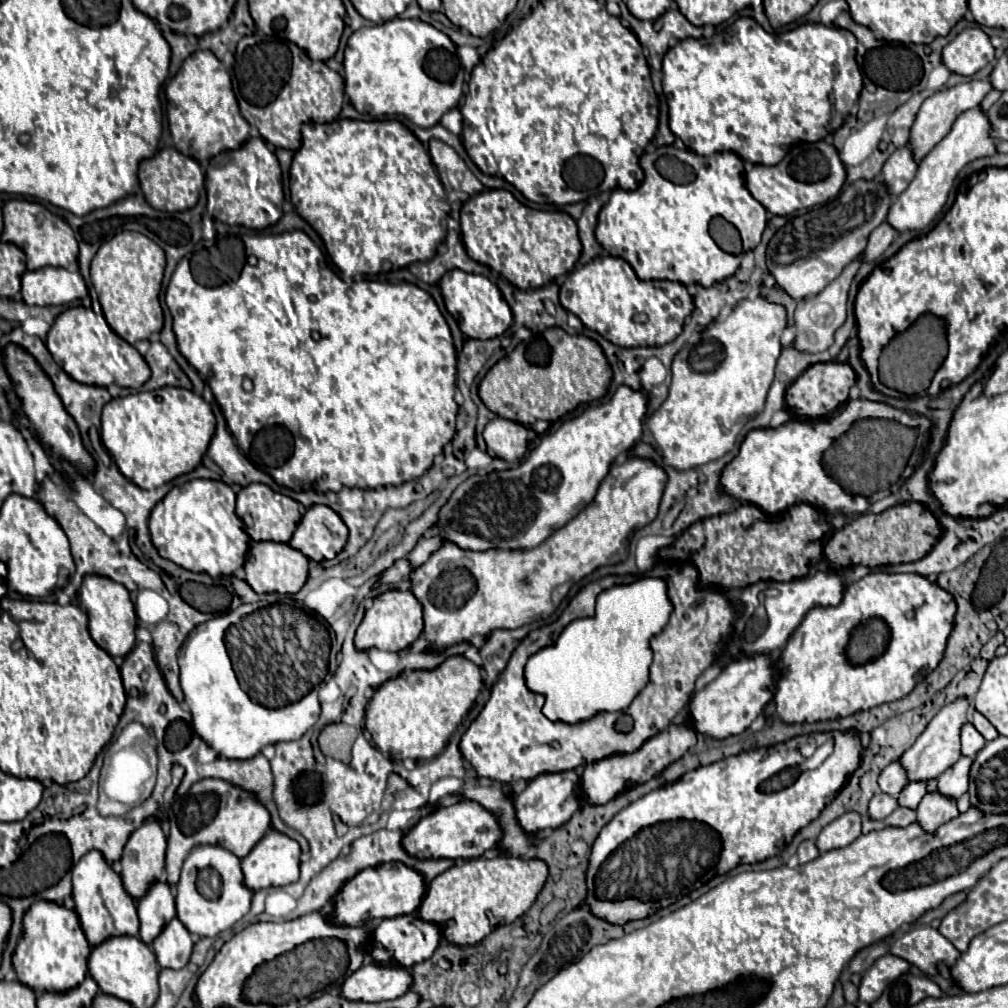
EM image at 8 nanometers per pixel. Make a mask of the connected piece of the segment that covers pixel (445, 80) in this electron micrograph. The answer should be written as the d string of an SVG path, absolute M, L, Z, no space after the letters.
M393 18L377 26L359 28L349 36L345 48L345 60L343 60L345 94L349 96L355 110L361 114L365 112L371 116L401 114L421 128L431 128L441 120L441 116L447 110L457 106L463 94L465 70L461 66L461 60L455 56L457 56L457 46L451 42L451 38L423 20Z

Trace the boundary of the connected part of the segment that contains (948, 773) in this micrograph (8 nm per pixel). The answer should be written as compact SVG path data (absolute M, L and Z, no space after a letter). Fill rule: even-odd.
M961 756L951 768L947 768L941 776L939 776L939 792L947 794L947 796L955 796L961 798L961 794L969 788L969 770L971 770L973 758L969 756Z

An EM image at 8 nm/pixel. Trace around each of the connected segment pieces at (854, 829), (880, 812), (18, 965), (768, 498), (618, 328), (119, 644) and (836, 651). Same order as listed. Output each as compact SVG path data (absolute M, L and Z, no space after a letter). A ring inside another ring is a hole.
M847 812L839 816L839 820L833 820L823 828L823 832L817 836L817 848L819 852L827 852L833 848L843 848L851 844L861 834L861 816L857 812Z
M877 792L869 802L869 816L879 820L879 818L889 816L895 808L897 808L897 800L893 796L889 796L885 792Z
M35 900L23 916L23 934L13 952L13 966L19 982L27 984L35 992L43 992L43 988L63 992L63 988L75 988L75 984L79 984L79 980L87 974L89 952L91 946L75 910L57 902Z
M851 400L843 406L843 412L837 412L831 420L821 422L801 422L801 420L789 420L783 426L771 430L751 430L741 448L739 454L725 466L721 474L721 486L723 490L733 496L739 502L751 502L759 506L765 514L775 516L779 512L789 510L795 504L809 504L813 508L819 508L825 512L825 516L831 520L833 516L855 516L859 512L865 512L867 500L861 496L849 496L845 490L823 470L821 456L831 446L831 442L849 430L849 426L855 420L869 418L869 416L895 416L901 422L909 422L911 428L919 426L919 418L909 418L905 410L895 410L887 404L869 402L869 400Z
M599 256L567 276L561 286L561 306L609 342L621 348L635 348L671 342L683 330L683 320L693 310L693 300L679 282L643 282L625 260ZM639 314L645 314L647 322L635 320Z
M87 574L79 588L79 598L81 598L81 608L87 610L89 614L89 632L93 640L109 656L125 656L137 642L135 638L137 618L135 618L135 610L127 588L111 578L105 578L99 574Z
M885 572L867 574L845 588L841 604L813 608L791 634L775 662L773 716L785 724L839 720L905 698L915 684L941 662L947 636L953 628L953 616L953 596L923 576ZM911 608L915 608L915 618L909 620L905 618L905 612ZM871 616L883 618L889 624L889 646L879 660L867 662L865 666L851 666L845 658L849 632Z

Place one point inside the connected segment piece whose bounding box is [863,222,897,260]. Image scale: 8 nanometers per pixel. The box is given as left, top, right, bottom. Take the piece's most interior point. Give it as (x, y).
(880, 240)

